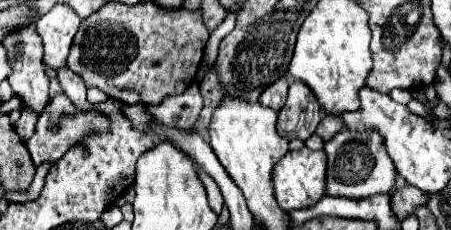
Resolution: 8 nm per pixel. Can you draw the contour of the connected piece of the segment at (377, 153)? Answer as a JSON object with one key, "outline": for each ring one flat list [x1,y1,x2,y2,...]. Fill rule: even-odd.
{"outline":[[342,129,336,137,324,143,324,151,328,155,326,169,326,195,330,197,348,197,348,199,364,199,378,193,388,193,394,185,394,165,388,157,382,137,374,131,352,133]]}

